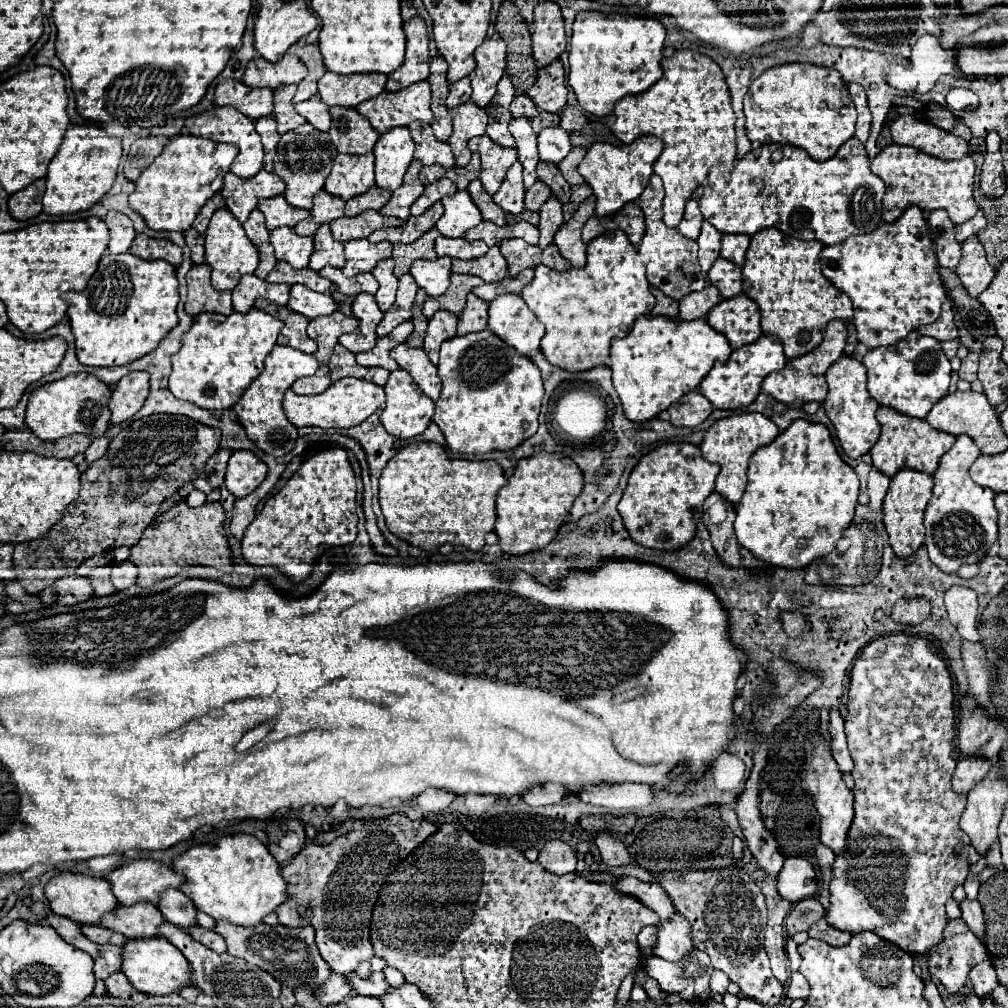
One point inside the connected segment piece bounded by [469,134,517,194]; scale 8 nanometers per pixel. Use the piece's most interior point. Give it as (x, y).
(496, 161)

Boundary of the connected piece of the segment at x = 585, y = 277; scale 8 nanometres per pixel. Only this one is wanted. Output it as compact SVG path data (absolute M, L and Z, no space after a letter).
M605 232L589 242L587 266L569 268L565 272L547 266L535 268L535 278L521 290L521 298L545 326L541 352L563 370L581 372L603 366L609 358L613 338L625 336L633 322L655 306L635 246L623 232Z

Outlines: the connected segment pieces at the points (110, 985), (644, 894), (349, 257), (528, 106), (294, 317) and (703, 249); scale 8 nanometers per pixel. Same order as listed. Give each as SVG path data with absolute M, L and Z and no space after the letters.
M115 972L113 976L105 978L105 986L107 986L107 994L109 996L115 996L115 998L123 998L123 1000L129 1000L131 992L135 990L129 980L125 978L123 972Z
M621 876L621 878L617 878L613 888L619 894L625 894L625 896L631 896L631 898L639 900L641 904L645 904L647 908L657 912L659 918L663 918L663 920L675 914L673 904L669 904L669 896L665 896L665 890L659 884L641 882L633 876Z
M349 240L345 242L345 276L357 276L361 272L371 272L377 262L391 256L393 244L391 242L379 242L371 244L369 240Z
M517 96L517 98L513 100L513 104L511 104L511 114L513 114L515 118L519 118L519 116L533 118L533 116L539 114L539 110L537 110L537 106L533 104L533 100L531 100L529 96Z
M257 298L255 308L263 310L263 312L269 312L271 316L275 316L275 318L285 322L285 328L283 328L281 334L289 340L291 348L297 348L297 350L301 350L305 354L315 354L317 344L307 336L309 320L305 316L301 316L297 312L291 312L287 306L277 306L267 298Z
M703 222L701 226L701 234L697 238L699 244L699 264L703 274L707 274L707 270L713 266L713 262L719 258L719 250L721 250L721 232L717 232L717 228L713 228L713 224Z

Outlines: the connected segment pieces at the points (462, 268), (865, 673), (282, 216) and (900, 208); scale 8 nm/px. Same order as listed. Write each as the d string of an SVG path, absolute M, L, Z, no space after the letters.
M499 246L489 248L489 252L477 260L453 260L451 270L455 274L473 274L485 282L499 282L507 276L507 260L501 256Z
M889 634L889 636L881 636L875 642L867 644L861 654L857 656L853 670L851 670L851 688L849 688L849 700L847 700L847 718L845 718L845 734L847 734L847 742L849 742L849 752L855 760L855 768L853 768L853 778L855 778L855 816L847 834L847 844L845 848L835 856L833 862L833 878L829 884L829 908L825 912L827 922L843 932L849 934L859 934L863 930L871 930L877 936L897 944L899 948L903 948L909 954L927 954L929 948L933 948L933 944L937 944L937 940L941 940L943 928L947 924L947 914L945 914L945 902L951 896L953 888L957 884L963 884L965 876L969 874L969 862L959 858L957 852L957 844L963 842L965 846L969 844L967 834L959 828L959 818L965 810L965 796L957 794L951 786L951 774L955 770L955 710L953 710L953 682L951 682L951 674L947 670L947 662L943 660L937 644L933 644L927 638L917 638L917 636L905 636L905 634Z
M283 196L259 200L257 208L265 214L265 224L269 230L275 230L279 226L291 226L293 228L297 222L301 222L309 216L309 210L293 208L291 204L287 204L287 200Z
M891 144L871 160L871 172L877 174L887 186L887 192L883 196L885 222L895 222L909 206L919 206L921 210L927 210L927 212L943 208L947 210L953 224L961 224L973 218L975 212L979 210L973 198L975 162L971 156L951 162L951 160L933 158L911 146Z

